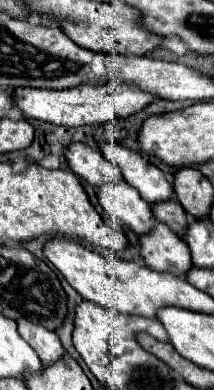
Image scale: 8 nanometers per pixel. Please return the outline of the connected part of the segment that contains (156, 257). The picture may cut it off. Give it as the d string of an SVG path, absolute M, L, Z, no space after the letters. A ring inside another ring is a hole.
M155 224L151 234L141 238L141 256L151 270L169 272L181 280L187 280L187 272L193 268L187 242L165 224Z

